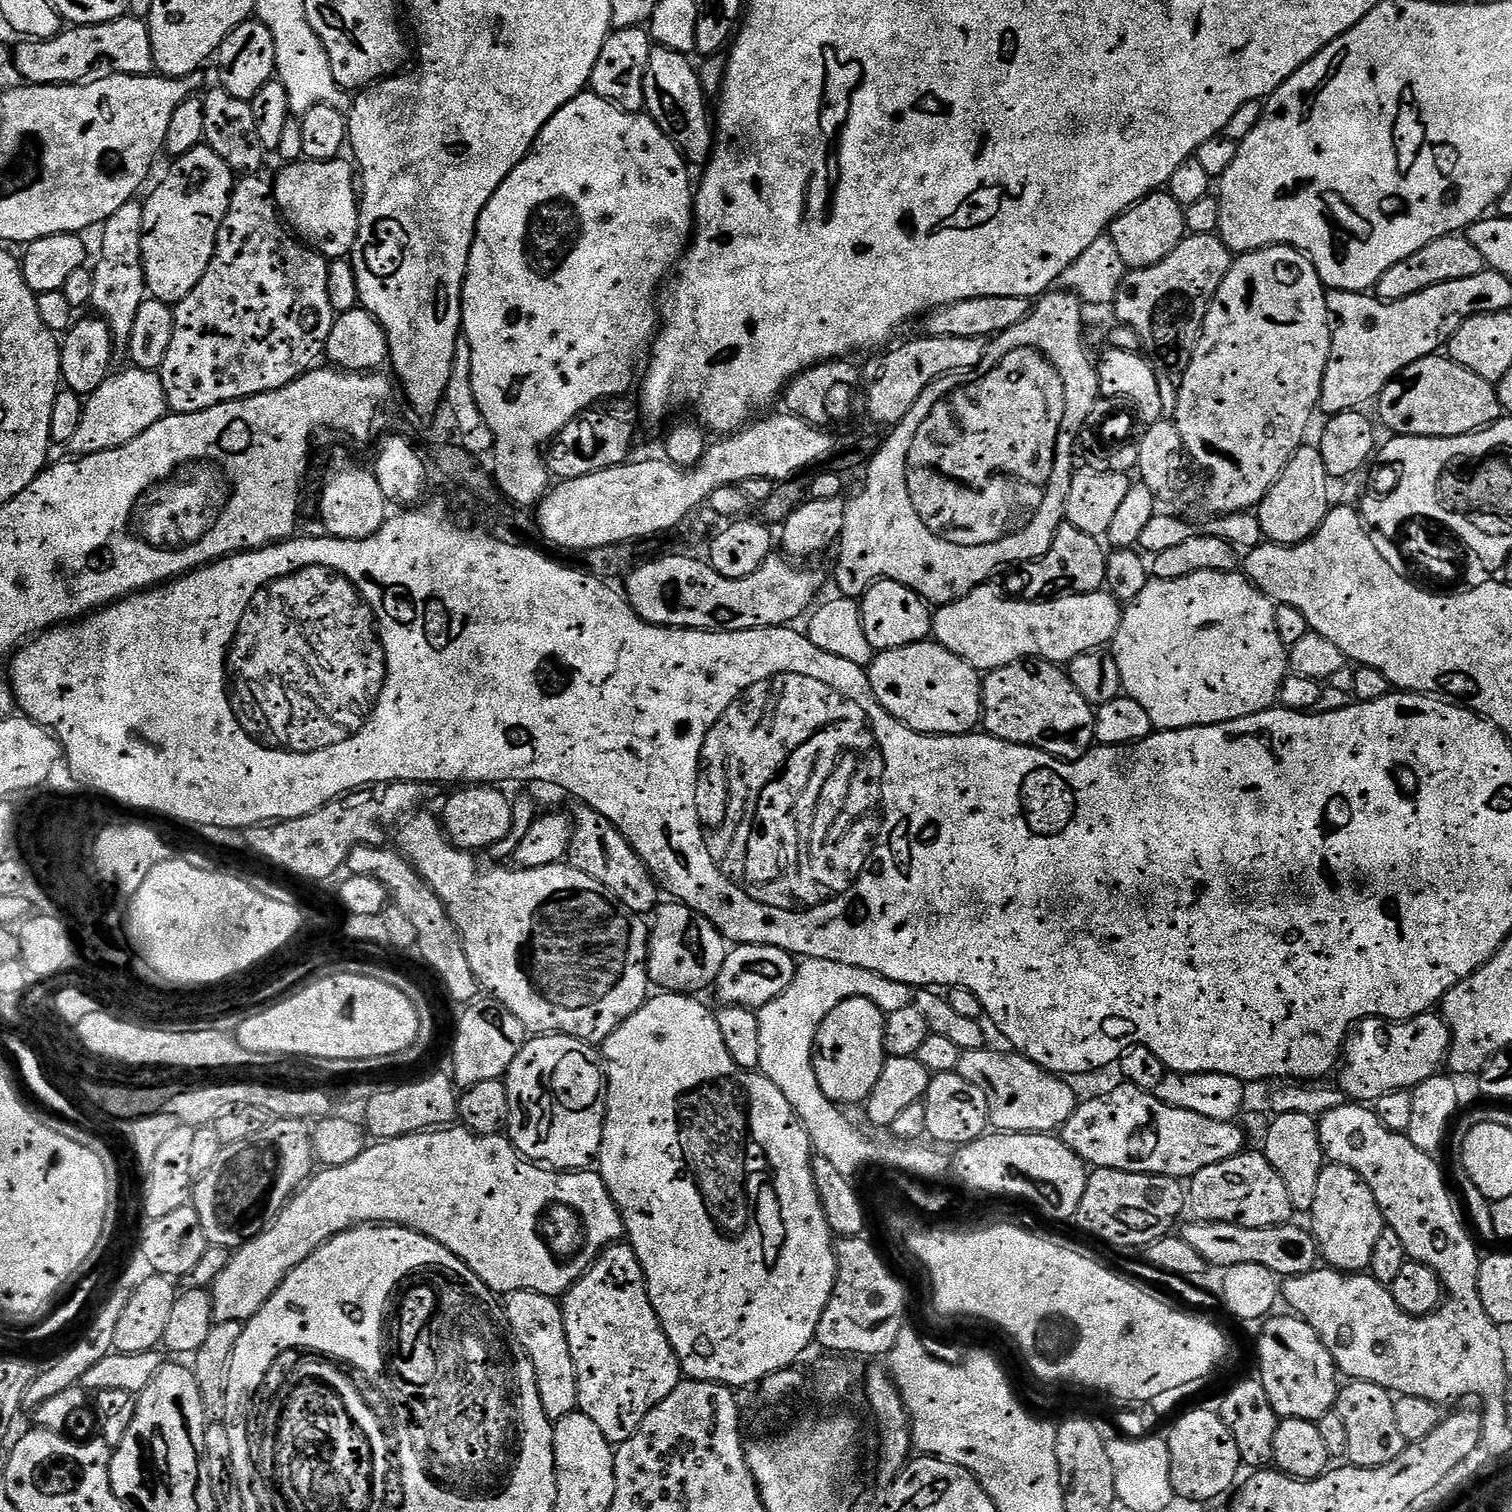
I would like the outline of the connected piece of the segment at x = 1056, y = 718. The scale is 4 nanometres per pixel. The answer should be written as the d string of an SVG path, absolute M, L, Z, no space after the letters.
M1019 660L1010 666L1002 666L994 669L993 672L987 673L983 677L982 683L982 706L984 707L984 715L982 717L982 728L985 733L997 736L1000 740L1005 740L1011 744L1025 744L1027 748L1037 748L1046 754L1056 757L1057 760L1080 760L1086 753L1091 752L1096 744L1096 713L1093 705L1086 702L1086 698L1082 698L1082 694L1078 694L1078 690L1074 690L1074 682L1070 682L1067 671L1061 665L1052 664L1048 660Z

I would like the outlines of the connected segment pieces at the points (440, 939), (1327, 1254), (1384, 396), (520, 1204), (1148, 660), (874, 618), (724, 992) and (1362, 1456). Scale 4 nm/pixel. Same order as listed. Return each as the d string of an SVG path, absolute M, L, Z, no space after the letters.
M359 844L348 856L347 871L354 876L371 875L386 886L391 903L406 918L410 918L410 926L416 931L415 947L420 948L420 956L436 971L438 979L444 983L444 988L456 1000L472 1002L477 999L478 981L474 970L470 968L470 958L466 956L464 943L460 941L460 931L448 916L446 906L434 894L434 890L416 872L416 867L408 857L399 851L391 852L388 846L375 848L369 844Z
M1331 1162L1325 1163L1324 1169L1318 1174L1318 1187L1314 1193L1310 1219L1310 1231L1316 1237L1323 1263L1329 1269L1349 1274L1363 1273L1367 1269L1370 1254L1374 1254L1374 1246L1378 1243L1378 1234L1382 1234L1386 1226L1384 1212L1374 1198L1374 1190L1370 1190L1370 1186L1366 1186L1364 1179L1354 1170Z
M1444 354L1406 366L1380 391L1379 404L1381 420L1397 436L1461 436L1489 428L1504 416L1496 385Z
M441 1126L373 1143L346 1166L321 1167L261 1236L232 1252L232 1261L210 1287L217 1321L247 1322L314 1250L357 1224L398 1224L437 1240L466 1262L491 1292L537 1292L553 1298L563 1297L608 1245L626 1236L624 1219L599 1171L549 1170L522 1156L507 1135L477 1136L463 1126Z
M1240 570L1198 572L1190 574L1188 577L1170 578L1169 580L1149 578L1145 588L1142 589L1142 594L1138 594L1138 598L1123 609L1120 629L1116 631L1116 637L1112 639L1110 645L1112 657L1118 662L1118 670L1122 670L1123 695L1138 702L1138 706L1142 706L1142 710L1146 710L1146 714L1150 717L1153 729L1161 732L1234 722L1234 718L1246 718L1250 714L1258 714L1273 707L1279 701L1282 682L1290 675L1290 648L1289 645L1282 642L1282 638L1278 634L1276 609L1277 605L1272 597L1261 592Z
M878 580L869 586L860 600L860 613L862 614L862 626L866 630L866 638L869 639L870 646L876 652L894 650L911 644L923 644L932 636L934 612L928 601L922 599L914 590L910 590L893 580Z
M738 944L729 951L718 974L714 991L721 1005L740 1004L744 1008L759 1010L778 998L794 982L798 967L797 957L791 952L769 944Z
M1352 1380L1348 1382L1348 1385L1345 1383L1341 1387L1334 1411L1340 1415L1342 1422L1346 1422L1348 1427L1346 1460L1351 1467L1381 1468L1394 1462L1394 1458L1398 1458L1398 1454L1402 1454L1406 1442L1402 1438L1402 1430L1398 1430L1398 1422L1394 1418L1395 1405L1393 1393L1374 1382Z

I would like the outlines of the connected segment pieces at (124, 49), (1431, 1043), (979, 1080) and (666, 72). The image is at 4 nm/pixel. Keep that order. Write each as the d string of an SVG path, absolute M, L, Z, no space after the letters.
M131 14L101 24L68 26L52 40L25 39L14 48L15 64L29 84L82 84L118 74L151 76L156 67L147 23Z
M1423 1012L1421 1016L1415 1016L1403 1022L1389 1022L1379 1018L1369 1018L1361 1020L1355 1025L1354 1031L1349 1035L1342 1049L1342 1063L1339 1065L1338 1073L1340 1072L1340 1080L1338 1087L1343 1090L1349 1098L1356 1102L1375 1102L1378 1098L1382 1098L1382 1094L1390 1094L1391 1092L1402 1092L1417 1088L1422 1082L1426 1082L1426 1078L1437 1075L1441 1071L1442 1065L1445 1063L1448 1055L1448 1045L1450 1037L1448 1034L1448 1026L1444 1022L1443 1015L1433 1014L1432 1012Z
M985 1046L960 1053L958 1072L966 1082L974 1082L986 1094L988 1119L1000 1132L1039 1132L1052 1134L1064 1127L1078 1105L1076 1092L1067 1079L1039 1068L1032 1060L1015 1051L991 1052Z
M659 46L653 47L648 63L648 77L644 83L644 108L653 122L672 139L674 146L684 155L684 159L688 161L689 165L696 166L700 163L700 165L703 165L711 157L714 128L710 123L710 116L708 120L709 101L702 90L697 65L695 63L692 65L688 60L691 59L685 53L675 52L669 48Z

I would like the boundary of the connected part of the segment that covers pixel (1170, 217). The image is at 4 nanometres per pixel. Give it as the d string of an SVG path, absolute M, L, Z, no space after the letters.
M1161 190L1151 192L1145 200L1139 200L1133 208L1126 209L1112 223L1110 235L1114 247L1122 257L1125 269L1154 266L1162 262L1162 258L1166 258L1166 254L1170 254L1170 250L1178 246L1178 242L1184 240L1188 232L1184 209L1185 205L1179 204L1167 190Z

